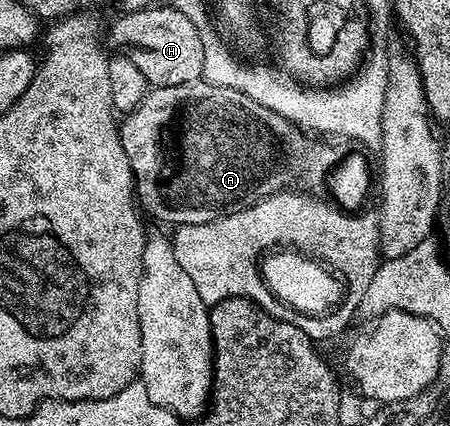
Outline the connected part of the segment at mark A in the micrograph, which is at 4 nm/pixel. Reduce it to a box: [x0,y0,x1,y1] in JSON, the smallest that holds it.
[166,84,370,226]

